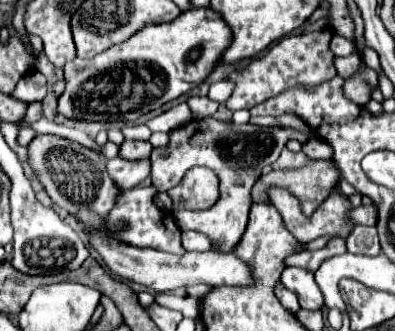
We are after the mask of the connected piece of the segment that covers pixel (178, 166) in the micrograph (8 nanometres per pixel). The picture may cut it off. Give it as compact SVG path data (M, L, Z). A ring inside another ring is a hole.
M214 118L192 120L186 126L170 132L170 144L166 148L154 148L150 156L152 164L152 186L158 192L168 192L172 186L180 182L184 172L192 168L192 164L212 168L220 178L220 200L210 210L198 212L176 212L174 218L180 230L196 230L204 232L212 238L214 248L222 252L230 252L246 230L248 212L250 212L250 190L254 182L260 178L262 168L276 162L282 148L290 138L306 142L306 136L294 128L260 128L250 124L224 124Z

